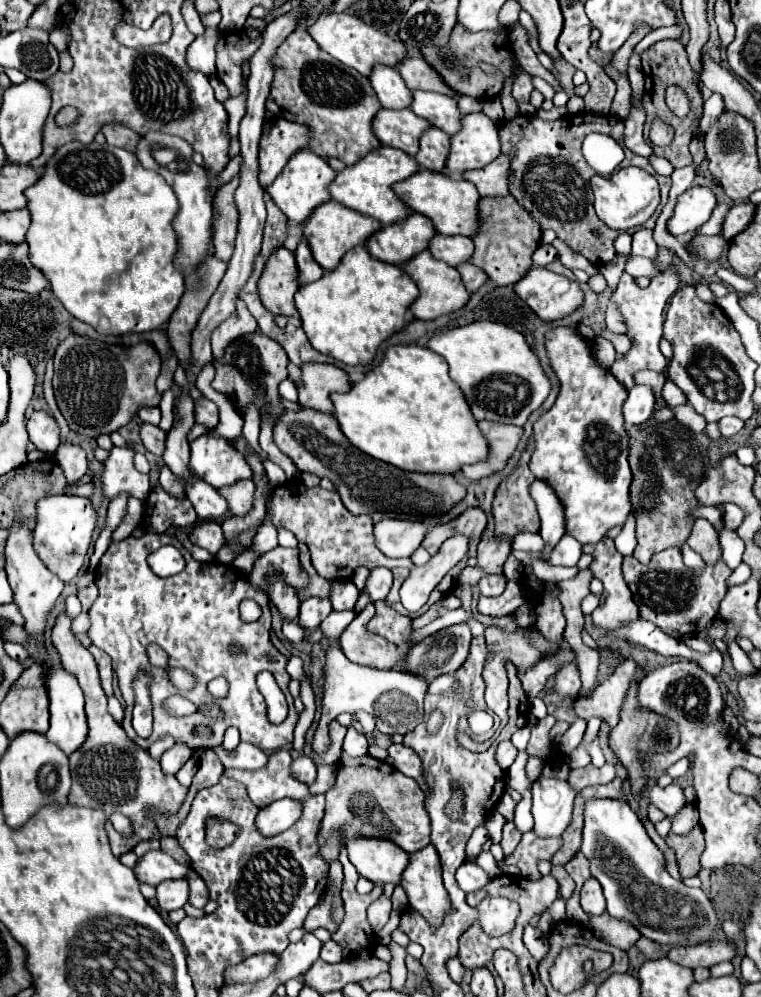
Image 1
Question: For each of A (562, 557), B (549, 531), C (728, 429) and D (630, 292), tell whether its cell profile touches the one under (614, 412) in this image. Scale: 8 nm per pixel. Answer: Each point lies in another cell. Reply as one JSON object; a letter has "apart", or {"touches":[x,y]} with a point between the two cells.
{"A":{"touches":[574,538]},"B":{"touches":[556,498]},"C":"apart","D":{"touches":[617,379]}}

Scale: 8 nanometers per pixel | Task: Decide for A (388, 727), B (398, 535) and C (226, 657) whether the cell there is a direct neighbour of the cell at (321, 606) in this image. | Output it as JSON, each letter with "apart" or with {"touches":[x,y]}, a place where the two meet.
{"A":{"touches":[325,618]},"B":"apart","C":"apart"}

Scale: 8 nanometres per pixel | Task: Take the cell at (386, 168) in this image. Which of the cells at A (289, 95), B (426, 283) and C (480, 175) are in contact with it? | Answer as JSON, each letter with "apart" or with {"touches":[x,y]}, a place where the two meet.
{"A":{"touches":[363,156]},"B":"apart","C":"apart"}

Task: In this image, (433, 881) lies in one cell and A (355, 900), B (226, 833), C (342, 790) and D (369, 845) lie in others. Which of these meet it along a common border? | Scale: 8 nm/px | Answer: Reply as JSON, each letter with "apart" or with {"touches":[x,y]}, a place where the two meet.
{"A":"apart","B":"apart","C":{"touches":[419,849]},"D":{"touches":[403,870]}}

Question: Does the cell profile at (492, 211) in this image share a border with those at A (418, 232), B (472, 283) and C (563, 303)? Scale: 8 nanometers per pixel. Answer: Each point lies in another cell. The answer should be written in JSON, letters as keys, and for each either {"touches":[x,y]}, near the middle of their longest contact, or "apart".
{"A":"apart","B":{"touches":[480,268]},"C":{"touches":[521,276]}}

